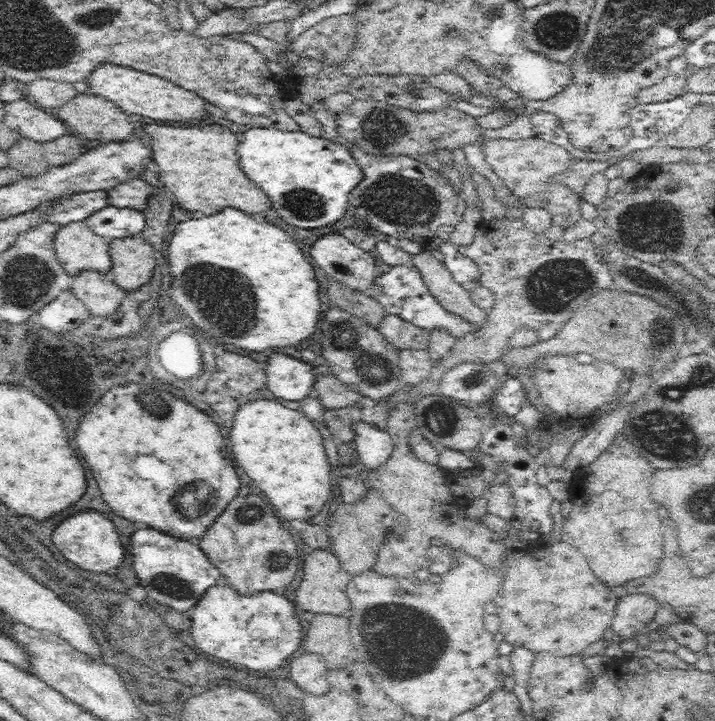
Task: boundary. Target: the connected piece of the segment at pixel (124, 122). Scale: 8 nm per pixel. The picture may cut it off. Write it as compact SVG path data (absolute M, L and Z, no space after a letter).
M77 94L64 105L54 107L52 112L68 126L69 131L87 139L126 141L133 130L128 116L99 95Z

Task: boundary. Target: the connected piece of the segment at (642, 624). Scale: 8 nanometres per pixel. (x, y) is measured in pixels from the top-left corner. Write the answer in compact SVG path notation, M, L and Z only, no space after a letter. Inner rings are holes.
M628 593L619 598L612 632L618 641L631 640L646 631L661 602L650 593Z

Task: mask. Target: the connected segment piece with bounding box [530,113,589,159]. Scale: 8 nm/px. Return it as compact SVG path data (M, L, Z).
M539 113L534 117L530 117L530 119L532 121L531 126L534 130L533 133L536 137L540 137L541 140L545 142L560 146L570 154L571 158L586 159L589 157L588 154L581 153L570 145L567 134L562 130L560 123L558 123L558 119L556 119L554 115Z

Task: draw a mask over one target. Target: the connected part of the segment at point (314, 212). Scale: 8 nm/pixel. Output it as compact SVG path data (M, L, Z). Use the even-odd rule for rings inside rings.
M248 126L242 134L242 142L238 142L236 146L236 156L238 156L240 170L246 174L246 178L268 196L276 216L282 222L298 228L316 228L338 220L345 213L344 206L349 205L346 202L348 200L346 196L352 192L361 177L355 160L348 155L344 147L323 140L320 136L309 135L298 128L293 131L284 131L277 126Z

